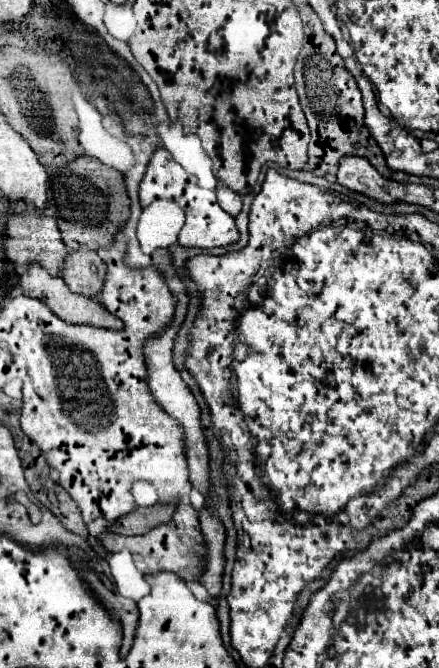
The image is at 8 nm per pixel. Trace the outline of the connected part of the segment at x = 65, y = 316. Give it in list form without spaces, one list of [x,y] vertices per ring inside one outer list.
[[[32,262],[28,264],[26,272],[20,276],[20,286],[24,290],[26,296],[30,298],[40,298],[58,318],[70,322],[70,324],[90,324],[90,326],[102,326],[102,328],[122,328],[122,322],[118,318],[114,318],[110,312],[106,312],[104,306],[100,306],[100,302],[96,302],[94,298],[86,298],[82,294],[72,292],[64,280],[60,276],[52,276],[46,272],[46,268],[42,268],[40,264]]]

